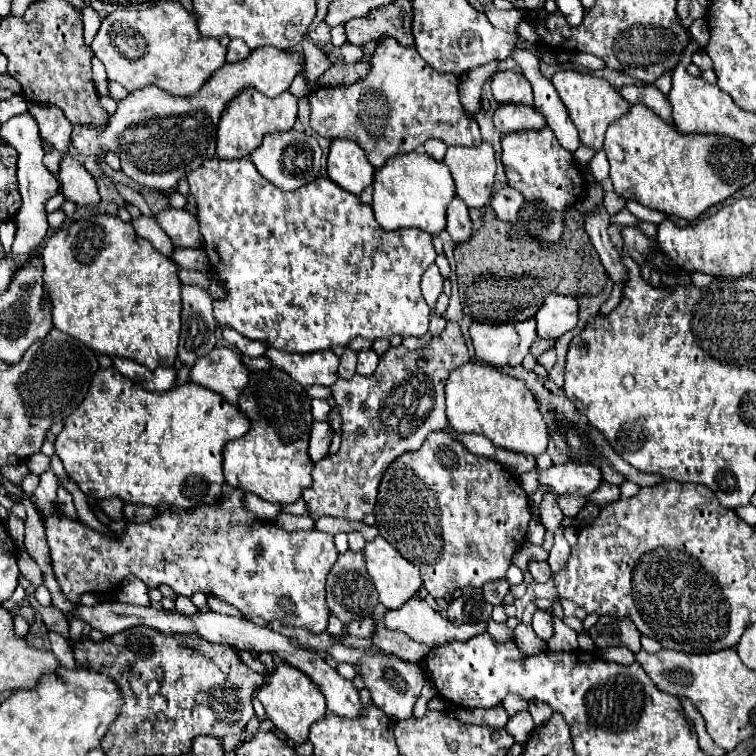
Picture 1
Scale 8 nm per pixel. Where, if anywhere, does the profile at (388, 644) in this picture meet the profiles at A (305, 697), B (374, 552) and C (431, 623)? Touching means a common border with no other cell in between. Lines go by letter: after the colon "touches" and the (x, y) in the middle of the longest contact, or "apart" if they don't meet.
A: apart
B: touches (383, 605)
C: touches (403, 632)

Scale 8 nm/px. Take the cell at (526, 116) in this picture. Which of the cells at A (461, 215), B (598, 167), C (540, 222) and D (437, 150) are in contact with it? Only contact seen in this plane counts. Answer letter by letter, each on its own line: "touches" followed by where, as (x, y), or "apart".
A: apart
B: apart
C: touches (524, 130)
D: apart

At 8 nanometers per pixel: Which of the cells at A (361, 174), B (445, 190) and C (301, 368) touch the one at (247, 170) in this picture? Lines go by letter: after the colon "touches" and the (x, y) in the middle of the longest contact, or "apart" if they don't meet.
A: touches (342, 187)
B: touches (396, 229)
C: touches (298, 352)

